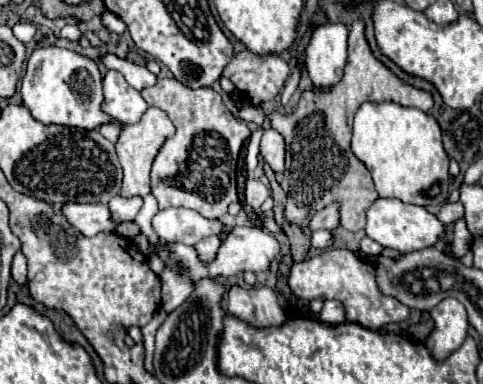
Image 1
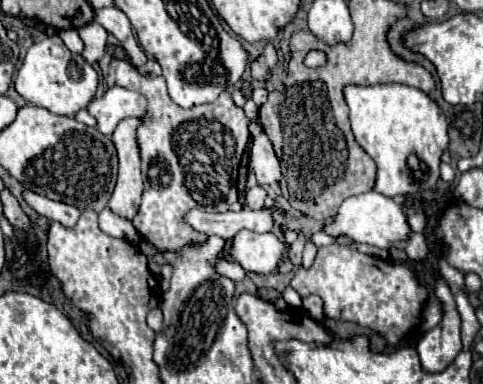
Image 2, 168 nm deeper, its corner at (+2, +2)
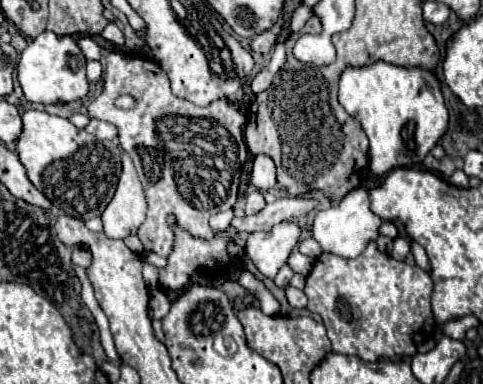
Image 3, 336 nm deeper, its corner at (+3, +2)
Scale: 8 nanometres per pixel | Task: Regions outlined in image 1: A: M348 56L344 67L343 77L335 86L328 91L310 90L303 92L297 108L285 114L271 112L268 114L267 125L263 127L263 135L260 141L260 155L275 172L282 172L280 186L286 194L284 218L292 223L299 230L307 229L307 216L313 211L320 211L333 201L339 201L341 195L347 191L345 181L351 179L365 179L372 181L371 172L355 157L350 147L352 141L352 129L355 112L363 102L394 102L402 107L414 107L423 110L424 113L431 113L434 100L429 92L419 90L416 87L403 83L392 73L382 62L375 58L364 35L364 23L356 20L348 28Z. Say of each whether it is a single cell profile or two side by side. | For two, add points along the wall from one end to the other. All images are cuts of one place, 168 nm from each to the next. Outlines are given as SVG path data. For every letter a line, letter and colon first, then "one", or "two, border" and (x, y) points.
A: two, border (267, 126), (274, 128), (284, 140), (285, 158), (283, 172)

